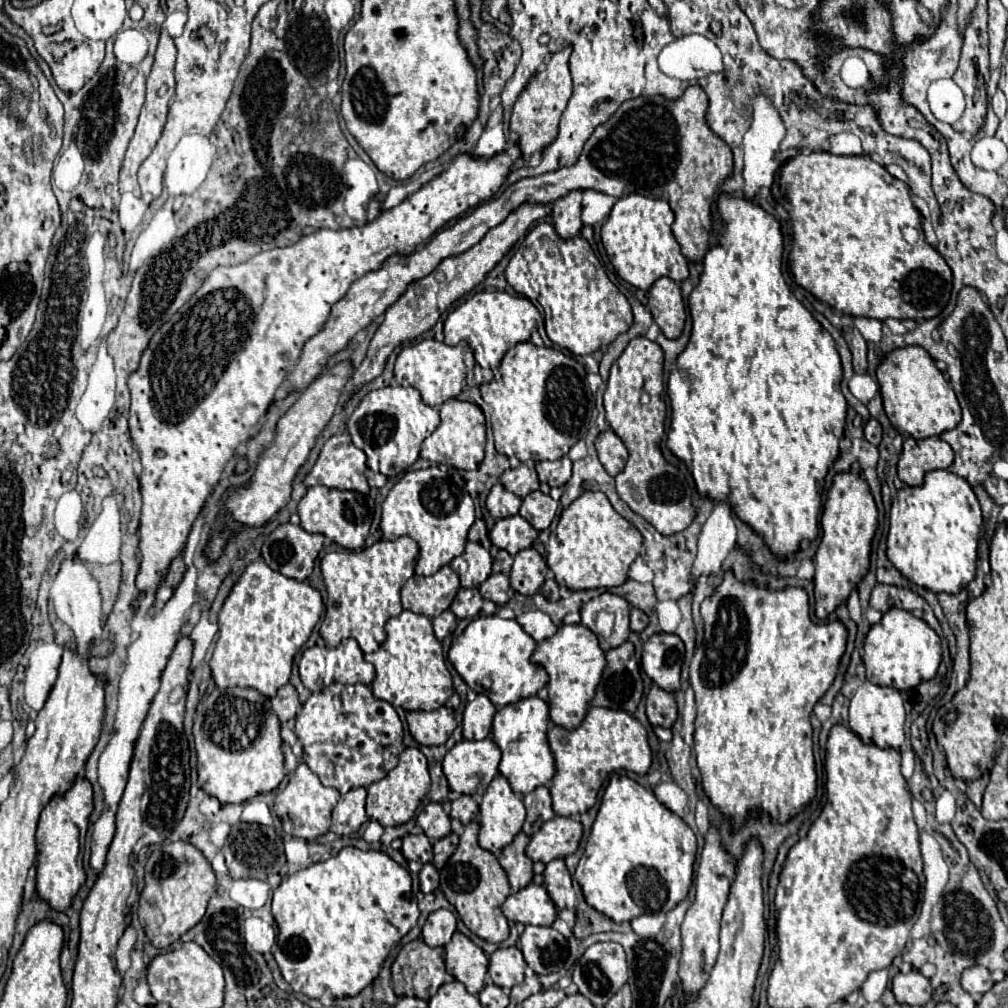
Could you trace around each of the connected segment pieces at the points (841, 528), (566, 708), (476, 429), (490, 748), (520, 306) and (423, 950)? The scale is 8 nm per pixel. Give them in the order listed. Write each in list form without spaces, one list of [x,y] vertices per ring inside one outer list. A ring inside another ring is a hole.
[[[837,473],[827,493],[821,517],[823,537],[815,555],[815,615],[825,619],[837,605],[845,603],[849,593],[865,577],[869,569],[871,539],[877,529],[877,505],[865,479],[857,473]]]
[[[561,625],[553,637],[537,645],[537,651],[533,653],[533,663],[543,665],[549,673],[547,687],[551,721],[565,729],[579,727],[605,669],[605,653],[599,647],[597,635],[585,625]]]
[[[449,399],[441,405],[441,425],[423,441],[421,459],[431,463],[447,463],[462,470],[475,470],[485,455],[485,417],[483,411],[469,401]]]
[[[493,739],[459,741],[443,759],[443,773],[457,793],[481,797],[497,775],[501,751]]]
[[[479,291],[447,315],[443,329],[444,343],[457,345],[459,341],[467,341],[481,367],[497,369],[511,347],[521,341],[529,341],[539,319],[541,314],[527,297],[513,297],[503,291]]]
[[[415,939],[401,947],[393,967],[393,991],[397,997],[411,995],[431,999],[445,983],[443,949],[429,947],[423,939]]]

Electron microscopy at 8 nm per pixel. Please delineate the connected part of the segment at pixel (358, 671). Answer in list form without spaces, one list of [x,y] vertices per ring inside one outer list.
[[[343,639],[337,648],[315,645],[311,649],[305,649],[299,663],[299,673],[307,689],[321,691],[333,682],[345,683],[345,685],[355,685],[355,683],[371,685],[375,677],[375,667],[363,659],[363,651],[359,649],[355,639]]]

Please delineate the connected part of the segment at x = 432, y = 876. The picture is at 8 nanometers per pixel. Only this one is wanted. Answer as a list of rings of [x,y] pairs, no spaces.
[[[425,863],[421,873],[419,873],[419,885],[423,893],[431,893],[439,887],[439,873],[431,863]]]

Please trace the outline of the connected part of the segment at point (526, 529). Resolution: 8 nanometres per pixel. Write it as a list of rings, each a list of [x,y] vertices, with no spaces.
[[[511,515],[511,517],[499,519],[489,533],[491,543],[497,549],[509,551],[511,555],[517,555],[517,551],[531,547],[533,541],[537,539],[537,535],[539,533],[521,515]]]

